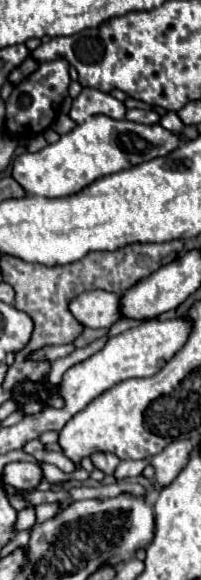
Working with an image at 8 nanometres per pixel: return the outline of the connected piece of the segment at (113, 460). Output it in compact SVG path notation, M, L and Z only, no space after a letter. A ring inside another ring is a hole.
M93 453L91 461L97 469L101 469L105 475L113 475L115 467L119 465L119 457L113 453Z

